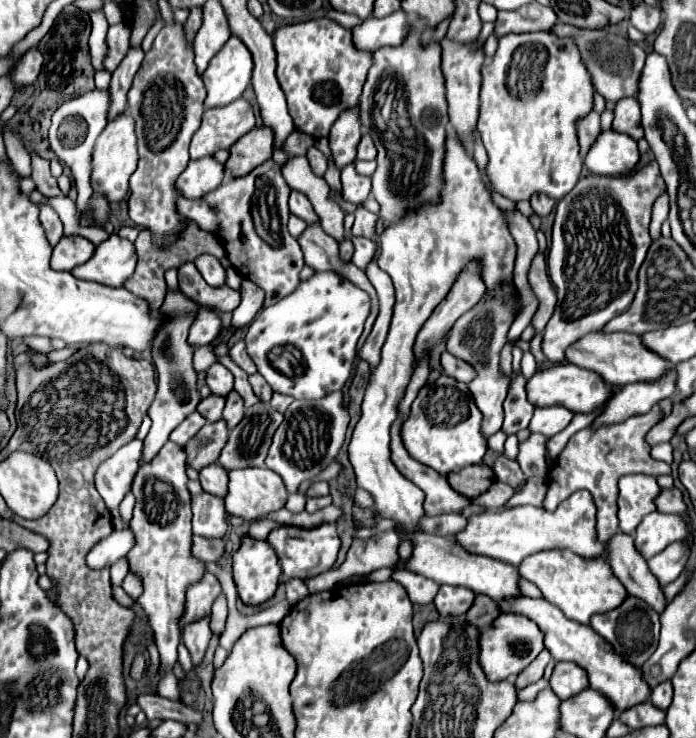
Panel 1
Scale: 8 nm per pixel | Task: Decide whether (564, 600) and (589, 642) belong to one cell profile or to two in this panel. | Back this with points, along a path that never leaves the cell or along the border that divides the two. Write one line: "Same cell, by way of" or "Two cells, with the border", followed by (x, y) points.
Two cells, with the border (542, 597), (547, 602), (554, 604), (554, 607), (561, 610), (569, 620), (589, 625)

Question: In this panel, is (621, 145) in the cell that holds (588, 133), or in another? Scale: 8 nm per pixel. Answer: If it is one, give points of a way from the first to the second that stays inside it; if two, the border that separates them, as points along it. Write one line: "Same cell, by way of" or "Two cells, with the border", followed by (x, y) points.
Two cells, with the border (583, 160), (587, 157), (589, 150), (593, 147), (593, 144), (597, 141), (597, 138), (601, 135), (602, 131)

